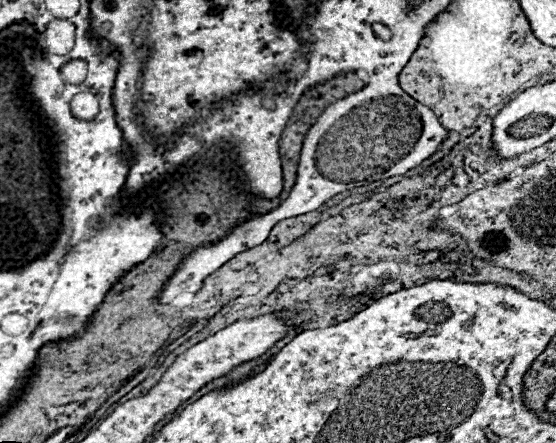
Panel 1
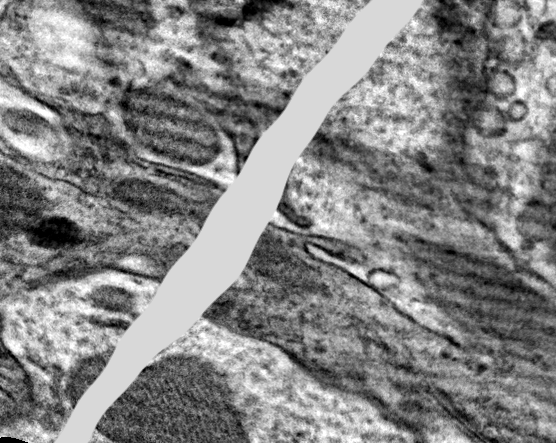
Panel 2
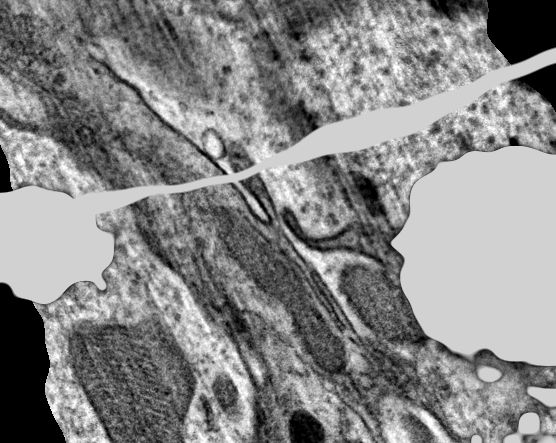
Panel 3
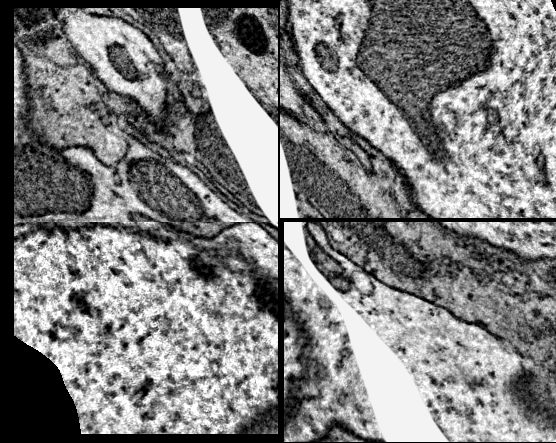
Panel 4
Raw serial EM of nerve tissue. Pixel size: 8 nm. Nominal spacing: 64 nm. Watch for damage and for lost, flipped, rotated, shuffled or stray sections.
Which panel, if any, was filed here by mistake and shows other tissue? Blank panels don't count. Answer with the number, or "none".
none

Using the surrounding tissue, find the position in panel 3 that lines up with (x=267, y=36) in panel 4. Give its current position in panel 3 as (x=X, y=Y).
(x=287, y=428)

